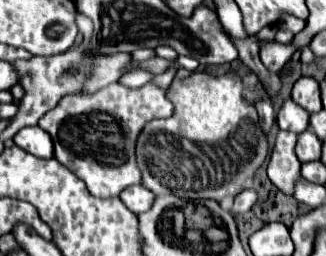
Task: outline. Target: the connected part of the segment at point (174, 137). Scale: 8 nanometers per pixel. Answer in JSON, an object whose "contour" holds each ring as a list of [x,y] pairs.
{"contour":[[[194,71],[186,79],[172,81],[168,97],[174,103],[174,115],[170,119],[150,121],[136,147],[138,165],[142,171],[142,185],[156,195],[166,195],[168,191],[184,199],[214,199],[236,197],[254,179],[256,171],[262,167],[270,153],[268,135],[264,133],[256,109],[244,99],[244,75],[230,71],[222,77],[212,77],[204,71]]]}

